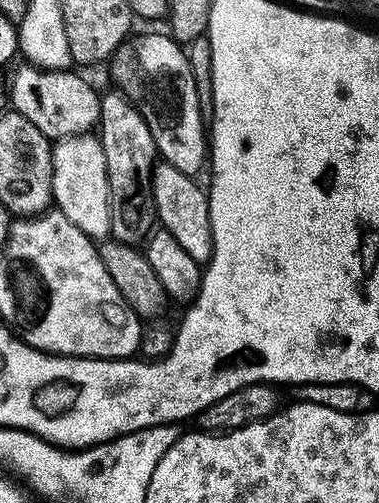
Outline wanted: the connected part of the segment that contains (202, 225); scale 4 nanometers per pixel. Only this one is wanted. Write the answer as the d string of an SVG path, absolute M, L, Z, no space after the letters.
M158 161L153 167L151 192L153 207L157 210L157 222L180 246L190 254L191 260L205 264L213 255L213 233L211 232L211 212L208 193L197 183L196 177L179 172L171 163Z

